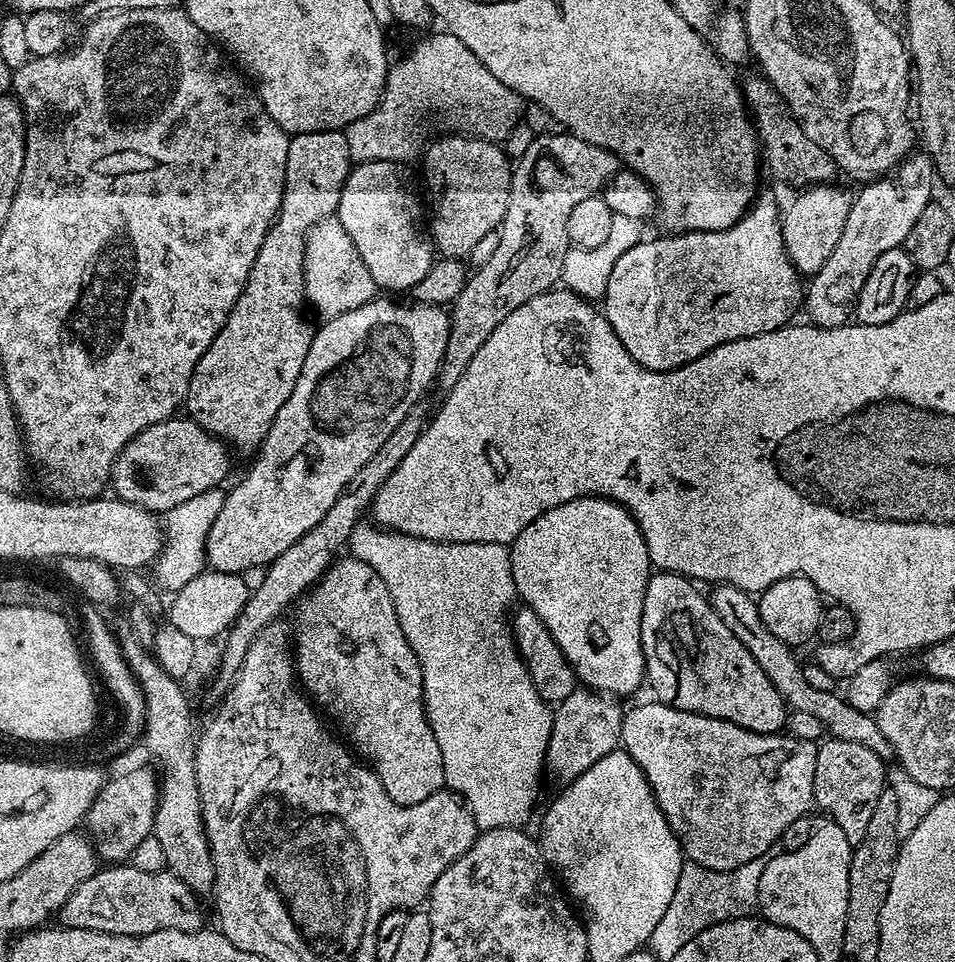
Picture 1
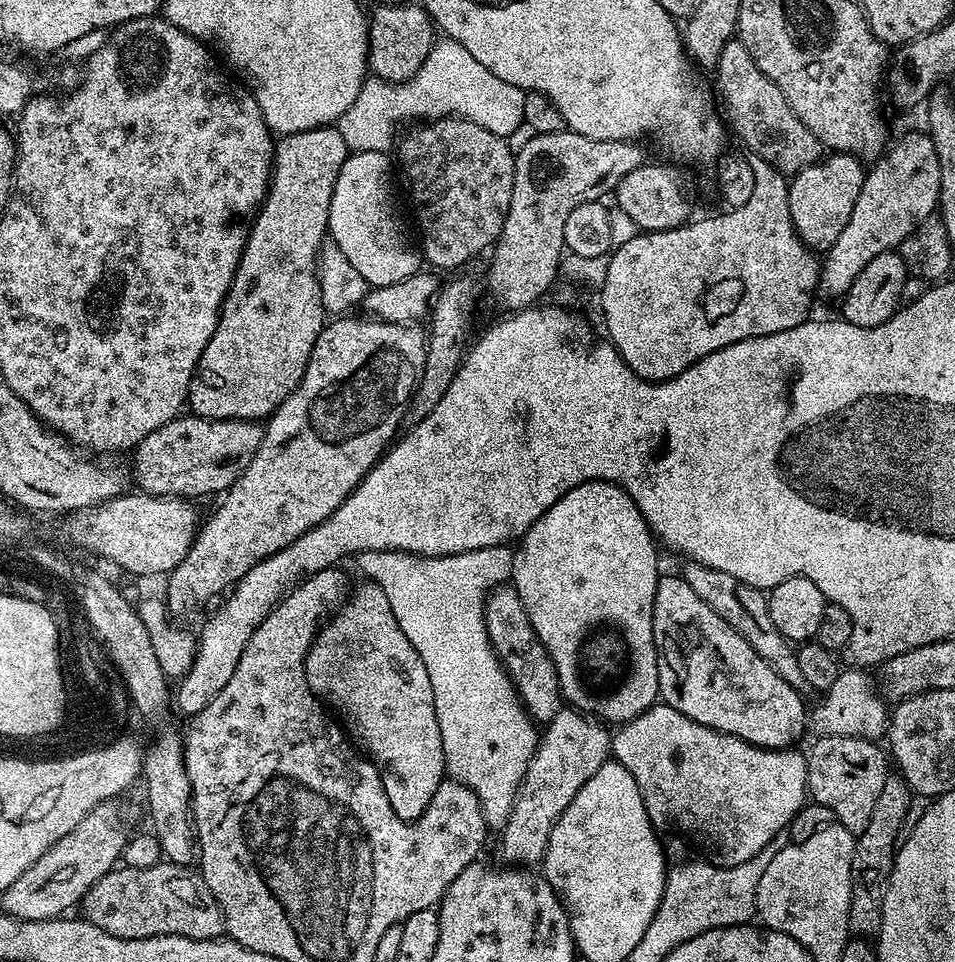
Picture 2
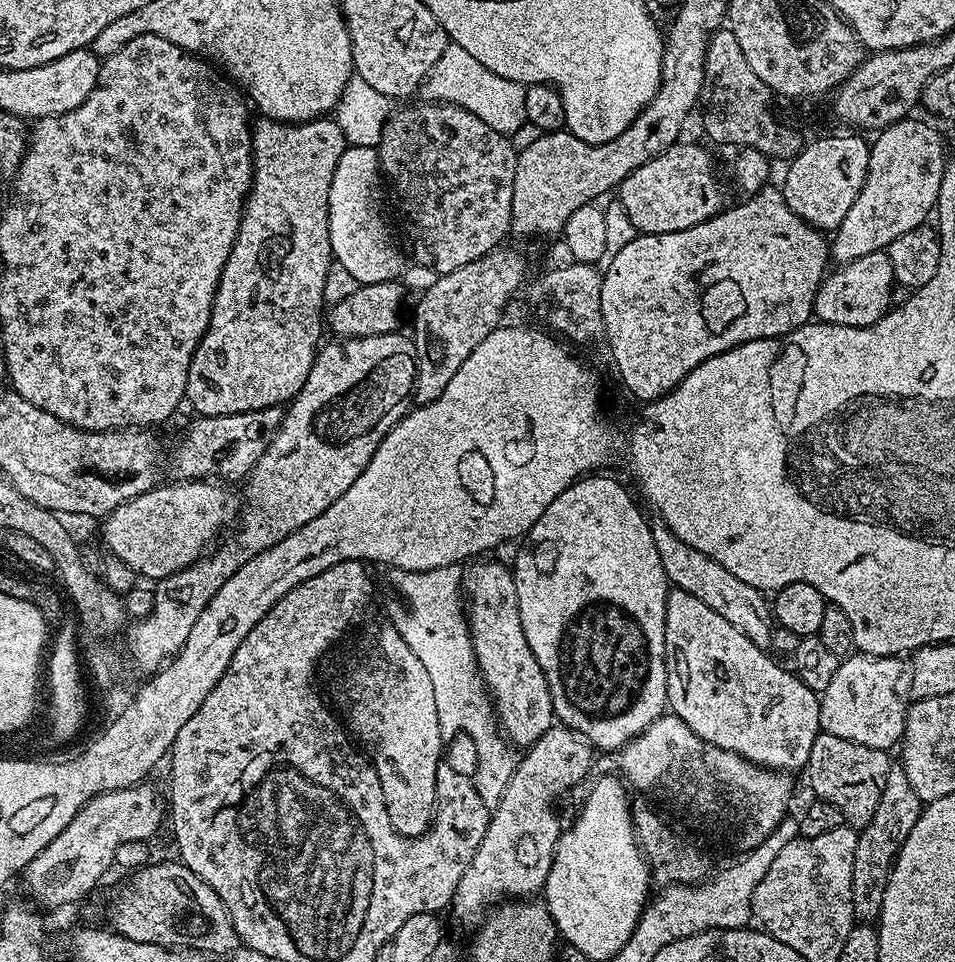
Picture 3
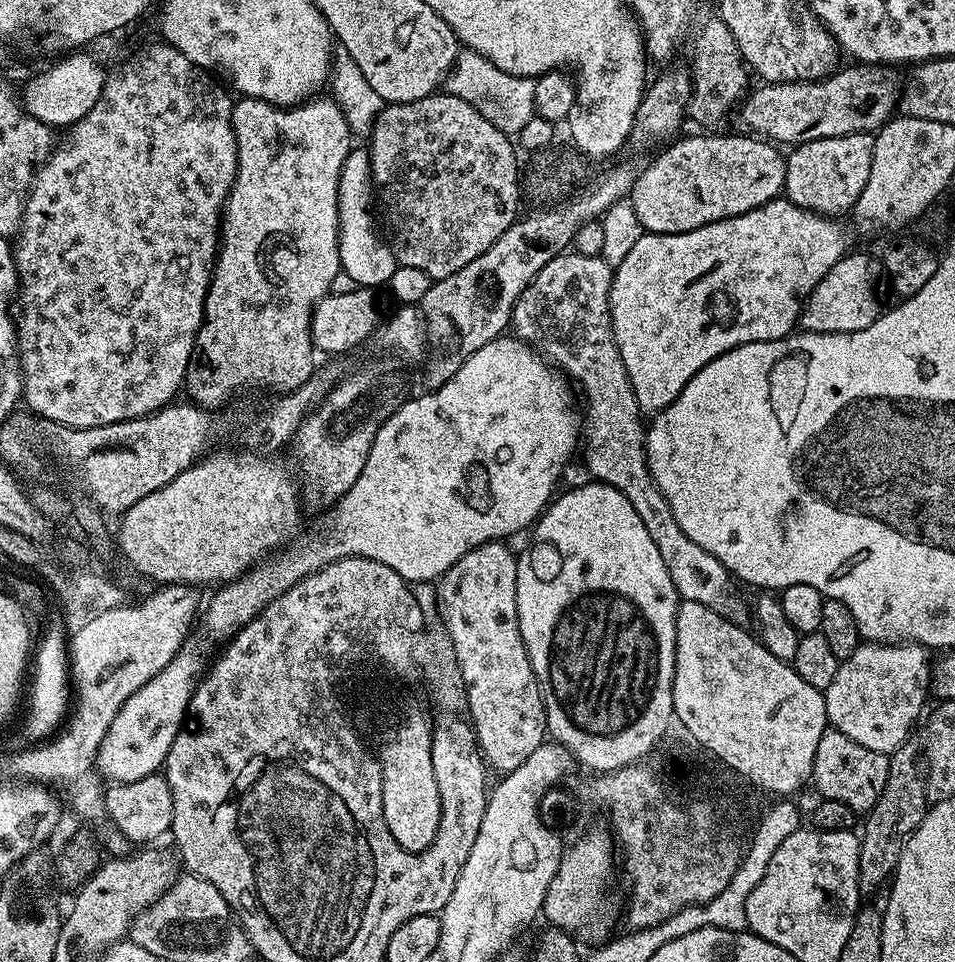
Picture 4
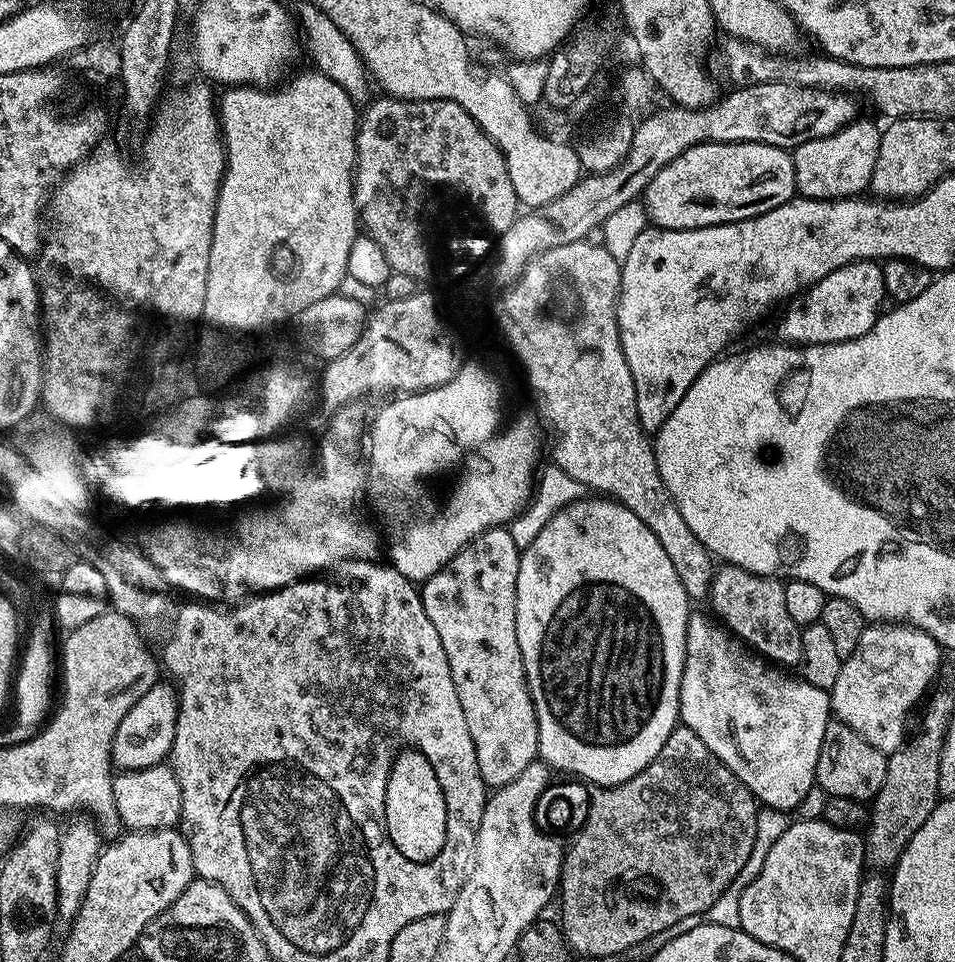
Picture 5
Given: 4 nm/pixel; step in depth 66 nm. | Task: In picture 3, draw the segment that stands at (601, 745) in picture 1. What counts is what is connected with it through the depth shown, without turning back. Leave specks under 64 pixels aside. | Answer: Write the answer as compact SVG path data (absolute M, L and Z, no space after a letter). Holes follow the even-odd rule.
M554 726L546 730L546 734L538 738L538 742L527 745L525 752L528 753L521 758L520 765L517 763L513 767L512 777L508 779L502 798L491 809L486 826L486 838L482 838L466 874L462 874L456 887L450 912L460 920L472 920L475 916L483 917L486 910L505 898L528 898L543 889L546 874L550 874L554 850L562 831L562 823L560 824L552 807L563 792L570 791L575 784L580 784L587 778L594 755L592 745L582 733L563 726Z

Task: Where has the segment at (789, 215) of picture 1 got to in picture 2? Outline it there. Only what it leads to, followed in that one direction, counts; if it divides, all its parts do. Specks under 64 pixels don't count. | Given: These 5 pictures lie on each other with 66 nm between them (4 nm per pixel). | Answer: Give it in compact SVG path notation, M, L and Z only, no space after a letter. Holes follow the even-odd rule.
M837 152L825 155L788 180L790 218L798 238L806 247L817 254L824 254L830 246L834 246L834 242L838 242L838 234L842 234L846 222L850 222L865 175L865 165L857 157Z

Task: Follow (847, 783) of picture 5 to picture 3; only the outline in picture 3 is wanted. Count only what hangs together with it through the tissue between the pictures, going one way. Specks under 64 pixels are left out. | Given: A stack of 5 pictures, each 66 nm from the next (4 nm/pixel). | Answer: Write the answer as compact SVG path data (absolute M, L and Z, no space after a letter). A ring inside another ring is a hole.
M821 731L814 738L814 746L810 746L810 758L806 765L808 784L813 792L811 795L830 802L830 806L838 806L847 827L857 830L865 828L870 818L874 818L878 802L882 802L882 790L886 790L886 774L890 774L893 765L888 756L889 753L883 748L862 746Z

